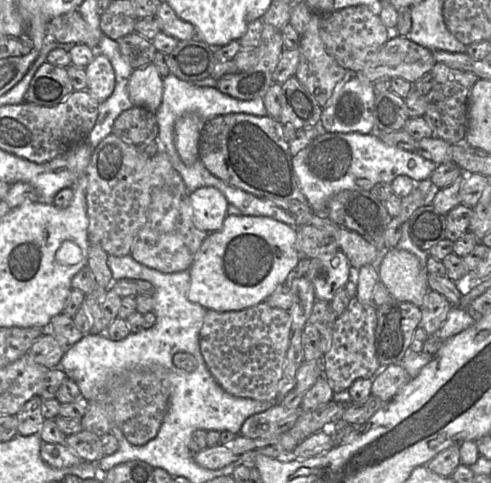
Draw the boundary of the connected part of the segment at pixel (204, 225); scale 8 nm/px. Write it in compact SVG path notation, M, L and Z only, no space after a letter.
M201 187L188 194L195 227L206 233L221 230L227 214L228 201L214 187Z

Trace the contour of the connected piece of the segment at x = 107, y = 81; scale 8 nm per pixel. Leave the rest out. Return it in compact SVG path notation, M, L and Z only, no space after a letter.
M99 53L85 67L87 90L101 103L108 99L115 88L115 72L107 56Z

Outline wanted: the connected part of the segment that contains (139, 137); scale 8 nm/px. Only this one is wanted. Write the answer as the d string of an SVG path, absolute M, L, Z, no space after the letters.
M133 106L123 111L115 120L112 133L133 145L158 139L155 114L144 107Z

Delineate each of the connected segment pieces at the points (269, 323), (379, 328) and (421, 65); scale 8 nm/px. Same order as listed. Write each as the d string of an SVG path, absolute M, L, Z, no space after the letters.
M265 301L241 310L207 310L199 332L200 351L210 373L227 393L268 401L276 396L290 329L288 311L271 307Z
M391 298L382 306L376 307L377 323L374 331L376 357L382 368L401 363L412 341L415 329L420 325L421 309L411 302Z
M392 35L376 52L366 59L363 68L359 72L352 73L356 73L371 83L381 78L401 77L413 84L425 73L430 72L435 63L432 52L428 48L416 44L407 37Z

